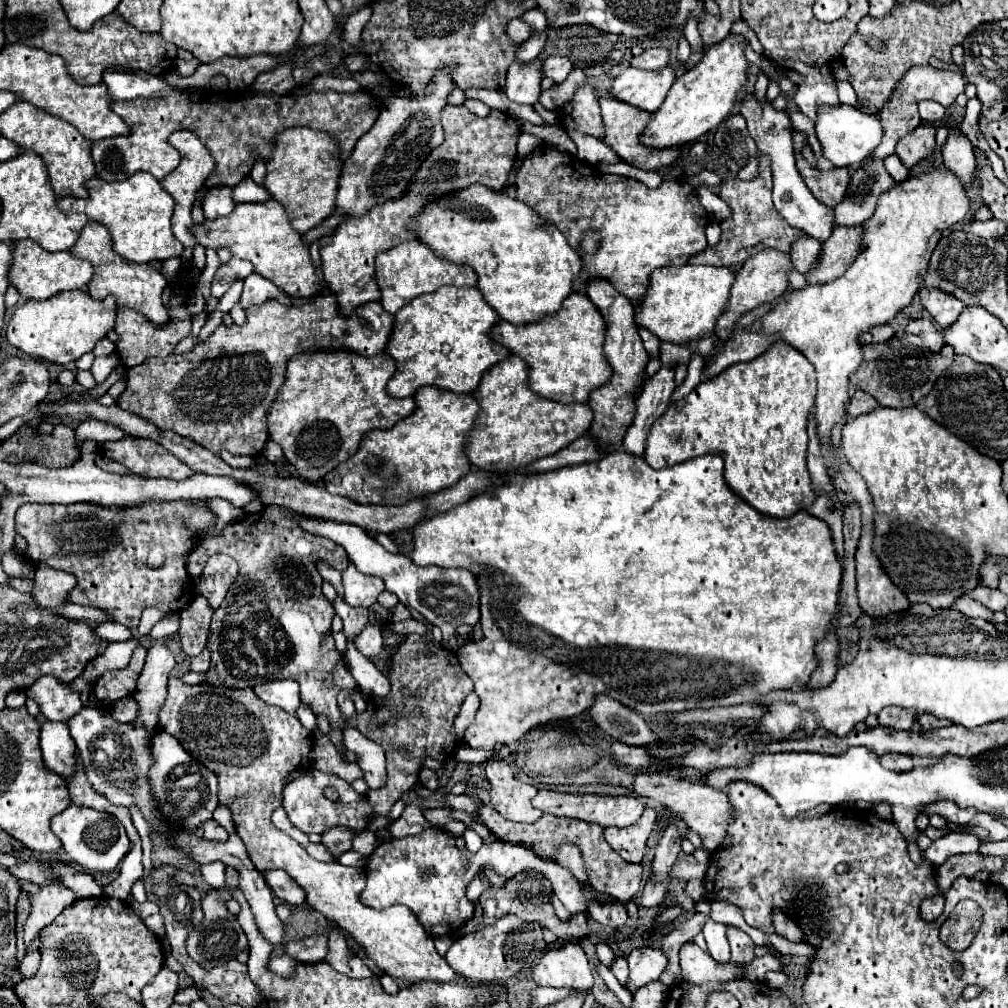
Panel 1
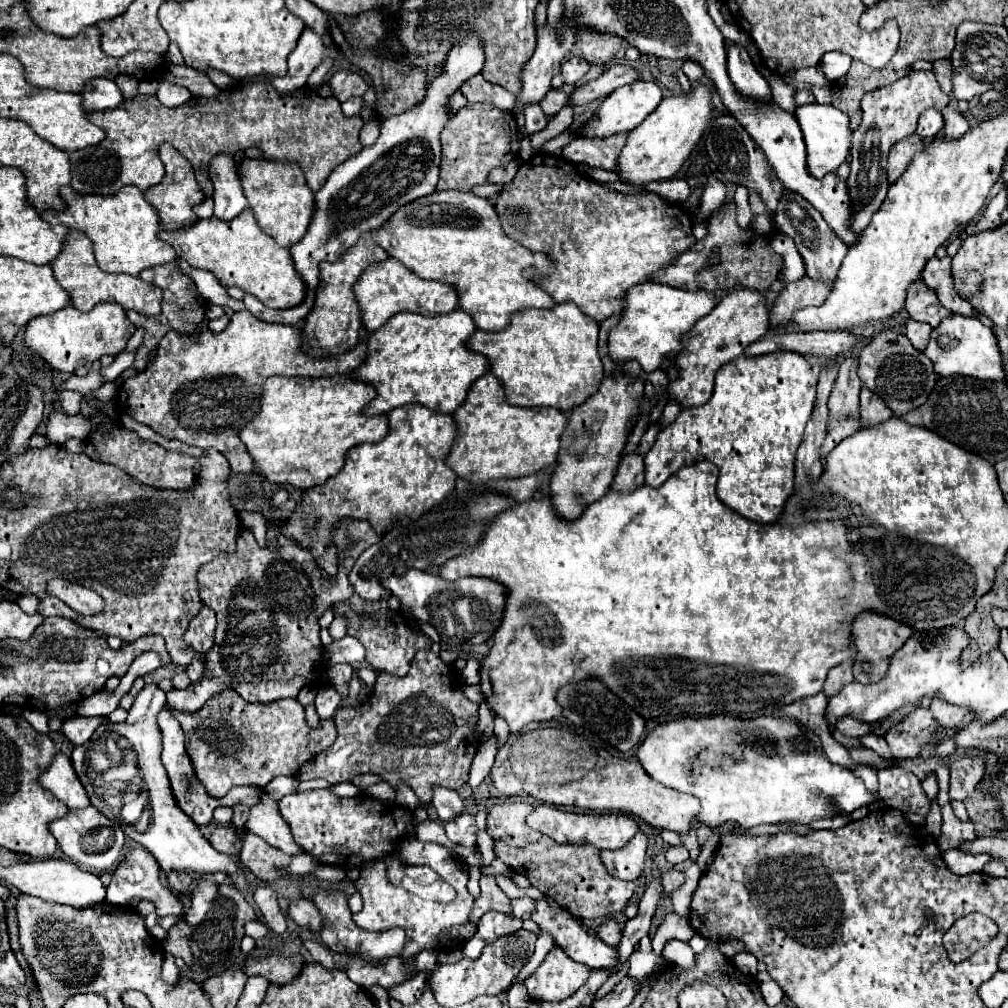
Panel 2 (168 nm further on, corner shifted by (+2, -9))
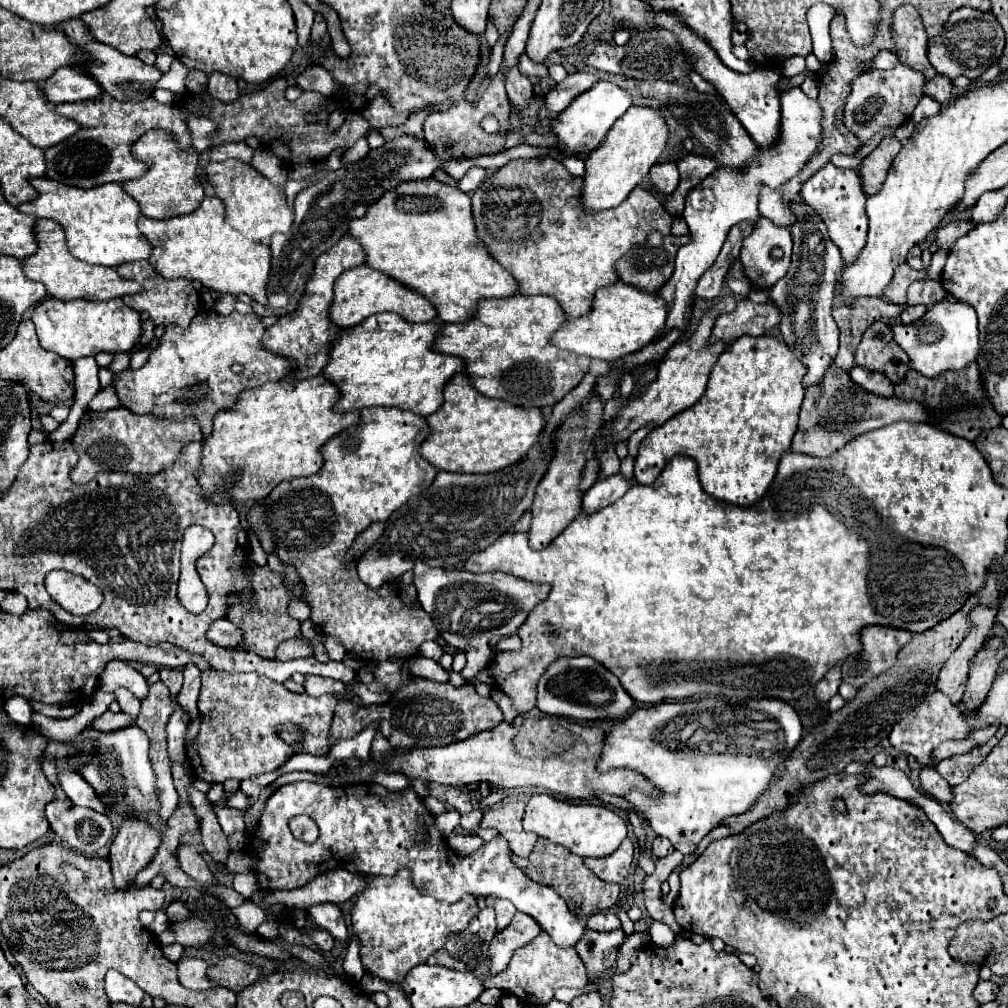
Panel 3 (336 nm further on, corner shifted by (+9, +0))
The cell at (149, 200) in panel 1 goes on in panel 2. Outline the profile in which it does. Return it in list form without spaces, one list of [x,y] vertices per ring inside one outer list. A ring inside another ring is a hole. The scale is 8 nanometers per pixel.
[[[127,185],[115,195],[81,195],[71,187],[61,187],[61,199],[67,203],[63,211],[43,211],[41,217],[49,223],[61,223],[69,229],[83,231],[93,241],[95,261],[105,273],[139,275],[147,267],[175,261],[175,249],[157,237],[159,215],[143,199],[135,185]]]

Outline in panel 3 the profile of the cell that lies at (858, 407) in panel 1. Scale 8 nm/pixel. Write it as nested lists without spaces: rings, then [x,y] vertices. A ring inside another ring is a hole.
[[[854,366],[850,370],[850,378],[854,380],[854,384],[858,384],[860,388],[864,388],[866,392],[870,394],[876,394],[876,396],[884,396],[884,398],[892,398],[894,394],[894,388],[890,382],[886,382],[880,372],[870,372],[866,368],[860,368],[860,366]]]

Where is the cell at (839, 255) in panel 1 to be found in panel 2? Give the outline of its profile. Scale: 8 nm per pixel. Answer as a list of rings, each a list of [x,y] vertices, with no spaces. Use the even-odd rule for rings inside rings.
[[[803,277],[797,283],[785,285],[785,289],[775,299],[773,307],[769,309],[769,327],[785,327],[793,321],[793,313],[805,307],[817,307],[829,297],[831,289],[821,281],[811,281]]]

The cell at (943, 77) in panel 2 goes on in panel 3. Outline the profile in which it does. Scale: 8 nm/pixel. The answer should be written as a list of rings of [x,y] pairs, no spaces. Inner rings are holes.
[[[902,6],[894,12],[892,32],[900,62],[918,68],[928,80],[932,80],[938,72],[934,72],[934,66],[928,60],[928,36],[914,6]]]

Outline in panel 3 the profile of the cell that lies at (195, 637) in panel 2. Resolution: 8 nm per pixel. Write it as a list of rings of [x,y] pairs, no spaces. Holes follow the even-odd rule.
[[[226,618],[214,620],[214,622],[208,626],[206,636],[208,636],[216,646],[224,646],[224,648],[240,644],[240,638],[242,638],[240,628],[238,628],[236,624],[230,624]]]

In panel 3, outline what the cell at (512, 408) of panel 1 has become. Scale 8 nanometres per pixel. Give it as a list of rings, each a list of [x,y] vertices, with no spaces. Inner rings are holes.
[[[466,372],[454,374],[444,388],[444,404],[428,416],[430,436],[422,442],[420,454],[438,470],[488,474],[504,470],[536,444],[546,420],[540,408],[520,408],[510,402],[482,396]]]

